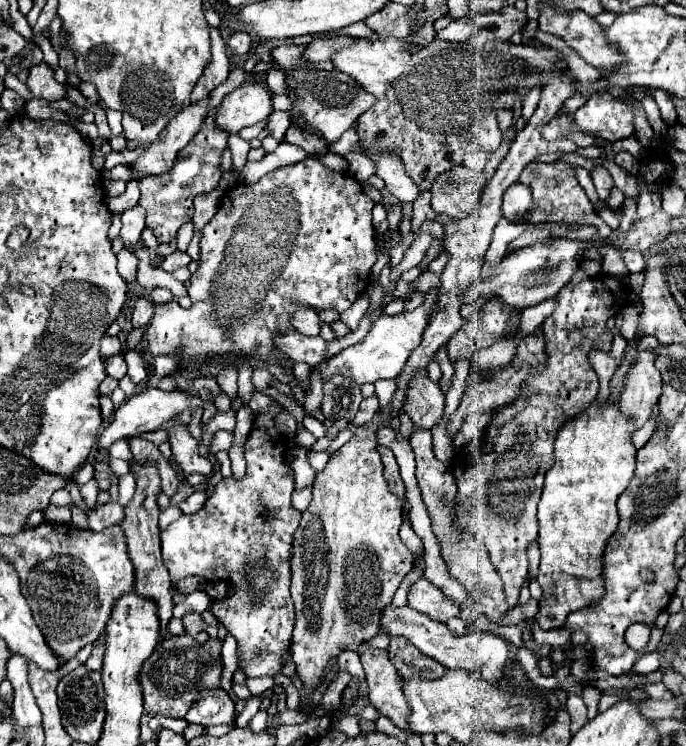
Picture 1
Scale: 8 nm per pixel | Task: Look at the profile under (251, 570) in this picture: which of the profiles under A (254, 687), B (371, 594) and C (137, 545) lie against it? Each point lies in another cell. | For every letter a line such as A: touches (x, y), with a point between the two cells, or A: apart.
A: touches (259, 676)
B: touches (290, 584)
C: touches (162, 559)

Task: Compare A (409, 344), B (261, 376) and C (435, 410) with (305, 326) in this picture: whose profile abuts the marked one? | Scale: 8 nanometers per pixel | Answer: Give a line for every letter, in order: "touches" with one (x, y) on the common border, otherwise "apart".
A: apart
B: apart
C: apart

